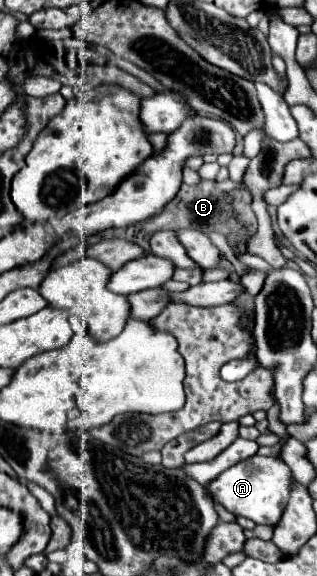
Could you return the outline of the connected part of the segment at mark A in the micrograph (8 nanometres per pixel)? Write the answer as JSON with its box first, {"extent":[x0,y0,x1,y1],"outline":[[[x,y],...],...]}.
{"extent":[209,456,291,526],"outline":[[[251,456],[225,470],[213,482],[209,482],[209,494],[215,504],[221,504],[231,514],[245,516],[255,524],[273,526],[279,522],[283,508],[287,506],[289,482],[291,482],[291,470],[281,458]]]}

